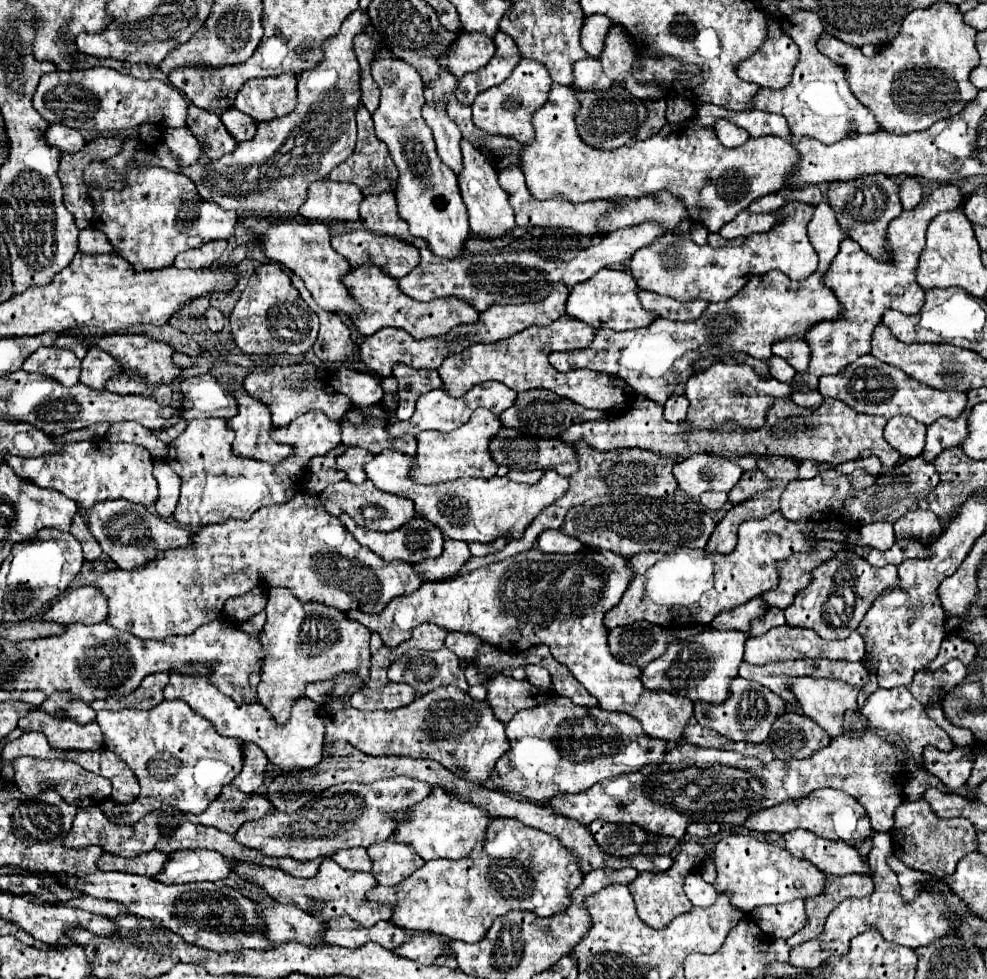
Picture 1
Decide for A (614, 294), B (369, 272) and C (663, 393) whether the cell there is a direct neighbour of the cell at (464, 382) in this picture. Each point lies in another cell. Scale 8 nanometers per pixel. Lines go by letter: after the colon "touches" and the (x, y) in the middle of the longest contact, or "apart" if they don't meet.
A: touches (582, 321)
B: apart
C: touches (588, 368)

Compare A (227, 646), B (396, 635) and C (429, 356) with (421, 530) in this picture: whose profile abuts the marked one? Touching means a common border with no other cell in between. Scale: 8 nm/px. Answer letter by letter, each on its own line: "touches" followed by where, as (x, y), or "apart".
A: apart
B: apart
C: apart

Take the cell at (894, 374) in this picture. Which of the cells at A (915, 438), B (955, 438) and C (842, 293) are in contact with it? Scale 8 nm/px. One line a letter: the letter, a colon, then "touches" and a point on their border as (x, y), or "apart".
A: touches (910, 417)
B: touches (946, 417)
C: touches (841, 369)

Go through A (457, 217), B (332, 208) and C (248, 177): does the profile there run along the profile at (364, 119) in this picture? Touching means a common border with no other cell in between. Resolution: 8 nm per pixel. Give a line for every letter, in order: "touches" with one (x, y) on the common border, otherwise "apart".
A: touches (387, 150)
B: touches (347, 182)
C: touches (355, 144)

